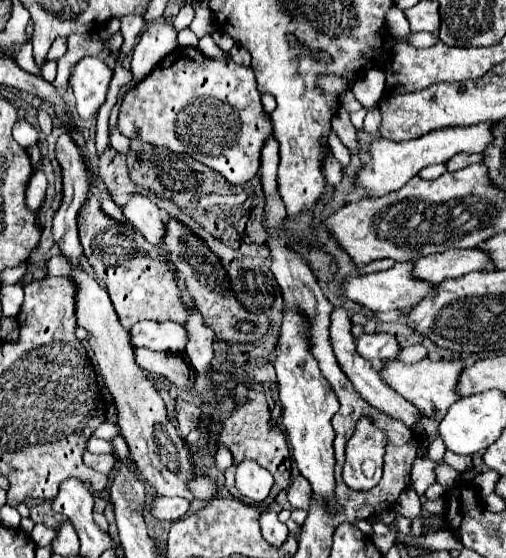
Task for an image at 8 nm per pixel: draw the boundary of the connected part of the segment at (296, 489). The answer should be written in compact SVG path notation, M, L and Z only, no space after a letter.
M297 476L297 478L293 480L293 484L289 486L289 490L287 490L287 498L289 498L291 506L303 508L303 510L309 508L311 494L313 494L313 492L311 492L311 484L309 484L307 478L303 478L303 476Z

